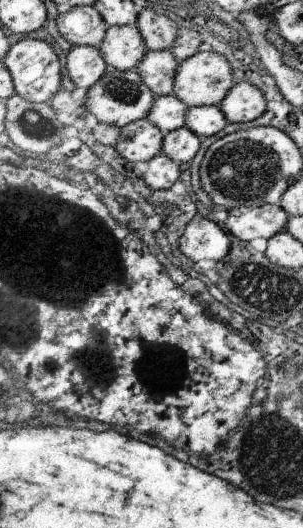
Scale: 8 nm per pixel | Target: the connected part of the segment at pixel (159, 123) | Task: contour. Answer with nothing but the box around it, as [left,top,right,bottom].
[145,95,188,135]

